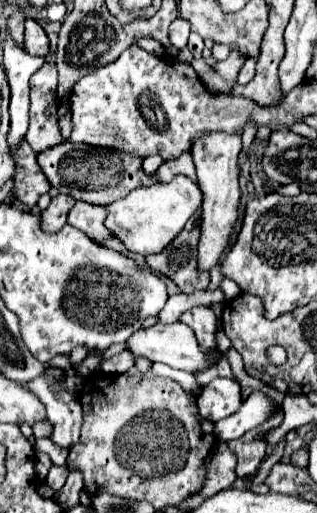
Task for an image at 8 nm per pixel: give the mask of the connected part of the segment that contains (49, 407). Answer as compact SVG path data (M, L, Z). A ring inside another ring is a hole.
M38 375L36 379L26 383L26 389L34 391L34 395L46 407L48 421L54 425L50 439L56 445L70 449L80 435L82 407L78 397L64 387L64 377Z

